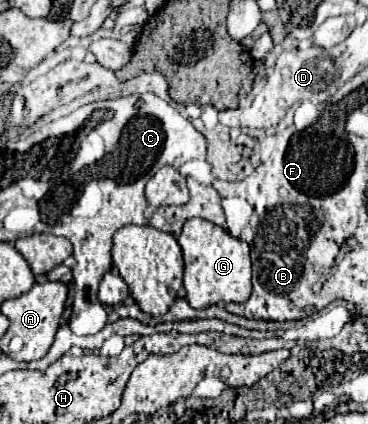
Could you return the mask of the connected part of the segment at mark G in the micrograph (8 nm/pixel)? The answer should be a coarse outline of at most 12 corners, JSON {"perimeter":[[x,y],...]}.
{"perimeter":[[204,219],[178,237],[194,309],[252,293],[248,243]]}

